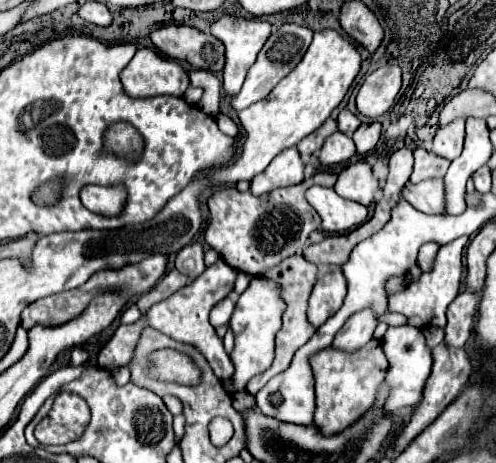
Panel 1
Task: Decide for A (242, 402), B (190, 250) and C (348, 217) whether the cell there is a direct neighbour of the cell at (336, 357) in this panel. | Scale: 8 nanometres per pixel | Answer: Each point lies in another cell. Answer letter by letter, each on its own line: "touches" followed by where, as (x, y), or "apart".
A: apart
B: apart
C: apart

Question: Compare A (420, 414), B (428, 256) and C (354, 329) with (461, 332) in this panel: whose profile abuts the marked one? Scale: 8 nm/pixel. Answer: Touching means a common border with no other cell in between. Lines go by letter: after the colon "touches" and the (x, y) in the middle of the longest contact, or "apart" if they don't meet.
A: touches (452, 346)
B: apart
C: apart

